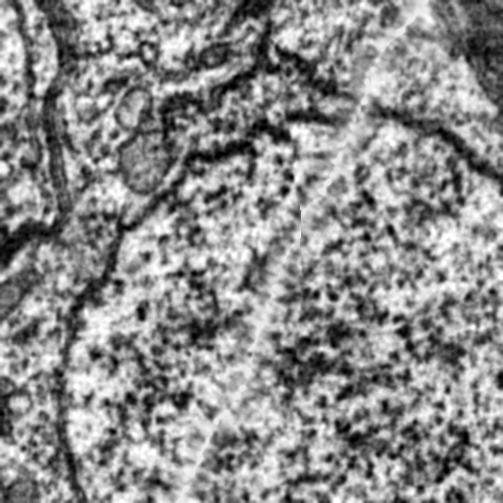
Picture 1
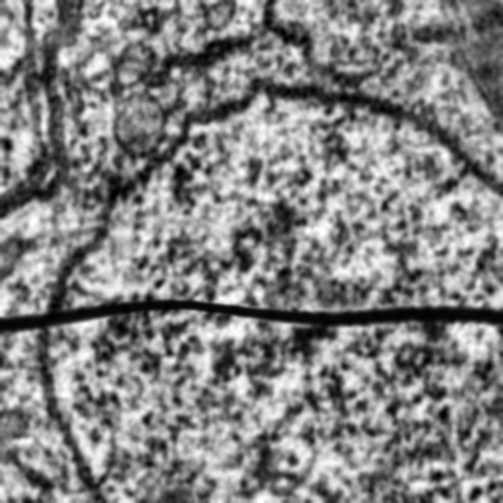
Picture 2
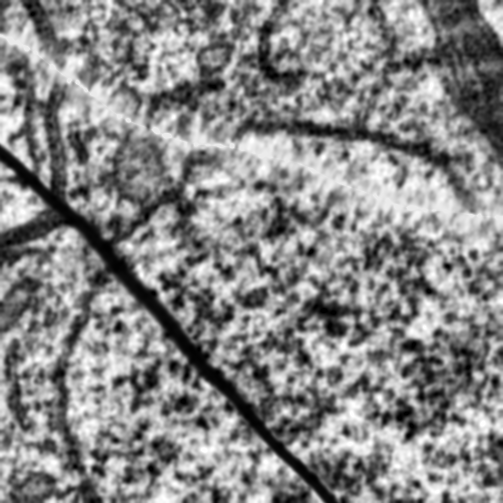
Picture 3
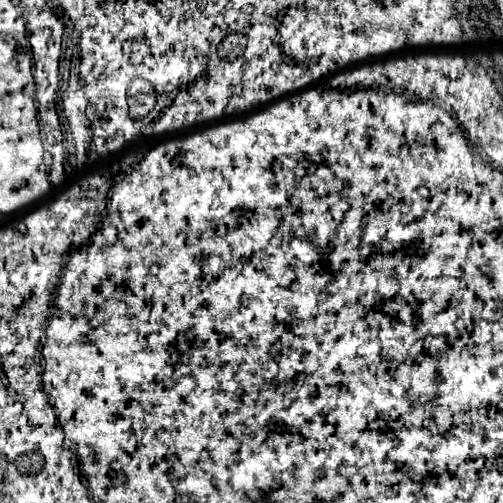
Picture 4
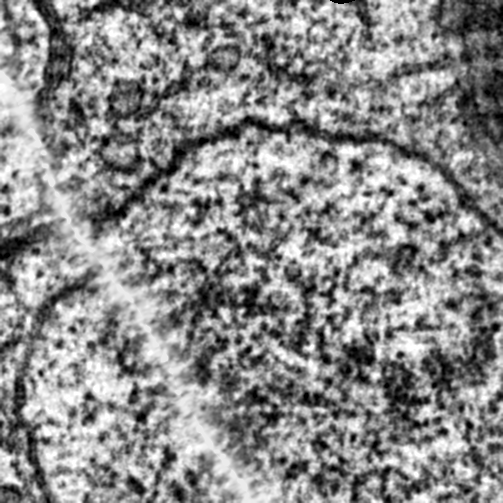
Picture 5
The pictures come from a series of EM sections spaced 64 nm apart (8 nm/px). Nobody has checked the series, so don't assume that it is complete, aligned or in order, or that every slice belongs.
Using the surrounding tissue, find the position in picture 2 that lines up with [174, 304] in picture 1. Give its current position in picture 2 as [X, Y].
[166, 273]

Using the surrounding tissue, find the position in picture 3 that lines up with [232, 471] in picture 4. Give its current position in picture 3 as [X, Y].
[244, 491]

